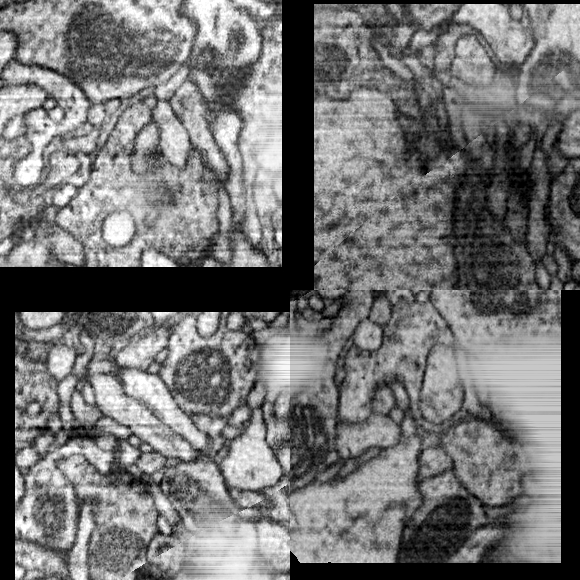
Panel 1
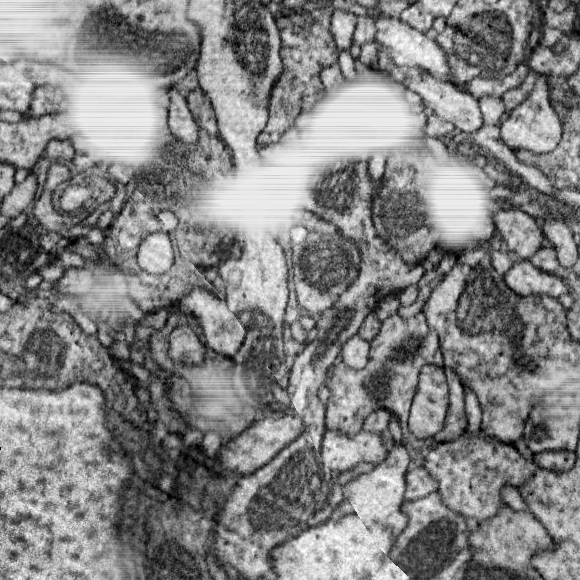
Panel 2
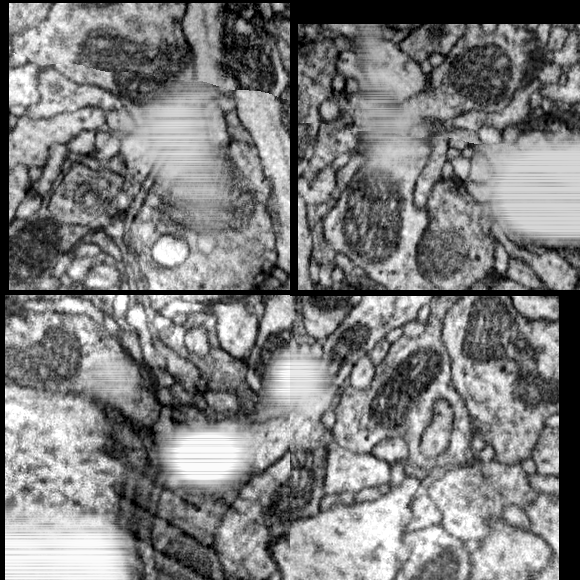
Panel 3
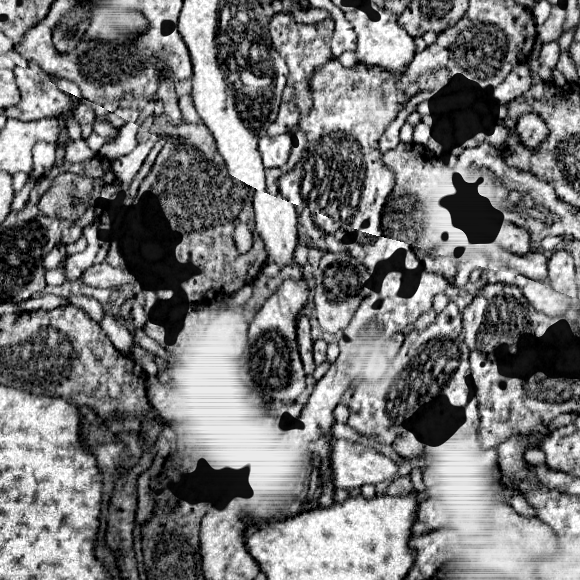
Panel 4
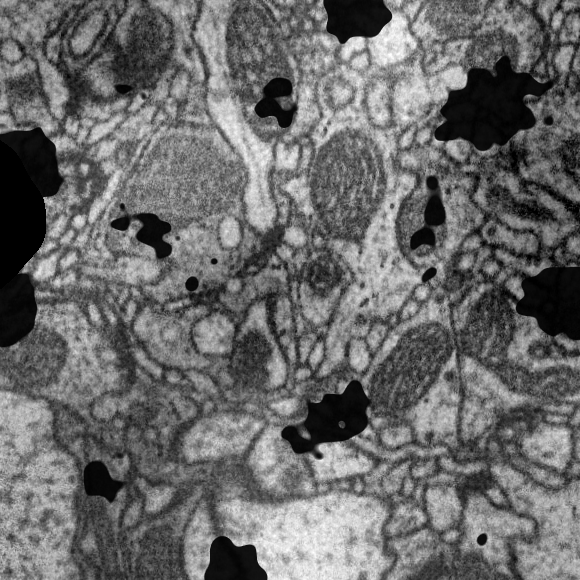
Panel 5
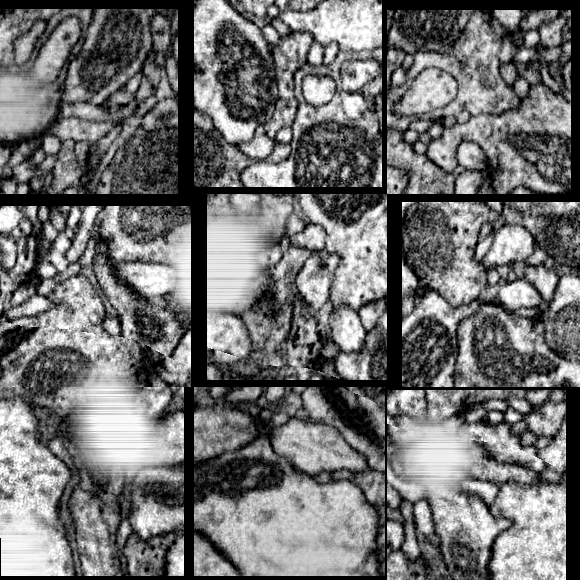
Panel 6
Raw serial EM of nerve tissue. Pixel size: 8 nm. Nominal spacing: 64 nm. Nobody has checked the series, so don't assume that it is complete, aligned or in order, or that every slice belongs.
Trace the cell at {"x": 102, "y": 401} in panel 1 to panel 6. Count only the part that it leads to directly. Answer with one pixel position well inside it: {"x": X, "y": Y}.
{"x": 470, "y": 155}

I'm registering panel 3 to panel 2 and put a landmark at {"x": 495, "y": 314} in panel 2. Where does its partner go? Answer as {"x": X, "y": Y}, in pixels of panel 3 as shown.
{"x": 504, "y": 338}

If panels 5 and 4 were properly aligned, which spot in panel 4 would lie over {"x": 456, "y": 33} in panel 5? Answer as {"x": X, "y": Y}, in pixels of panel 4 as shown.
{"x": 442, "y": 27}

